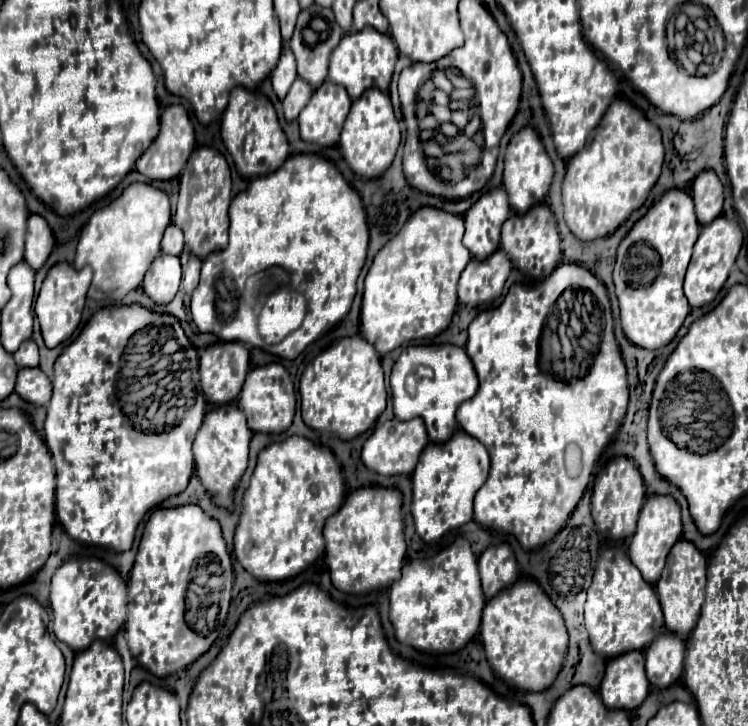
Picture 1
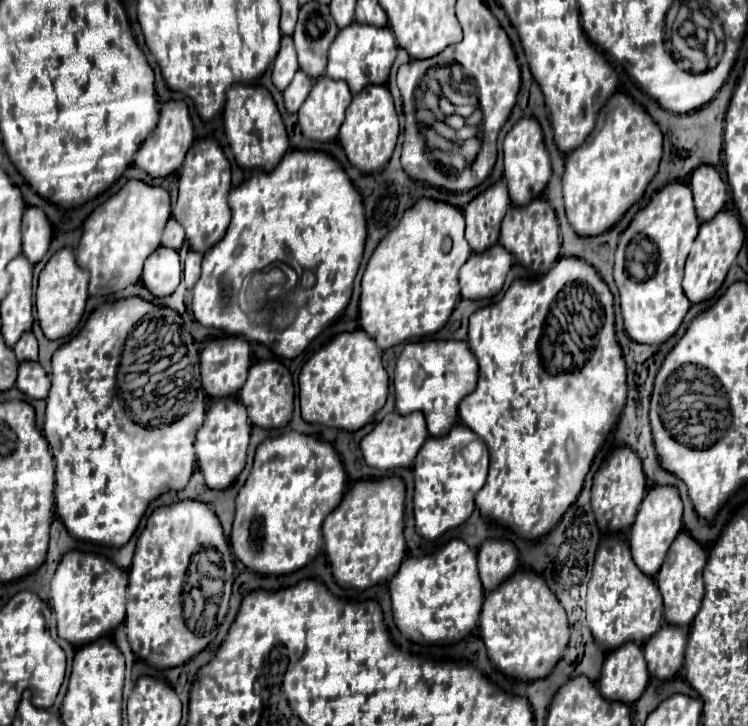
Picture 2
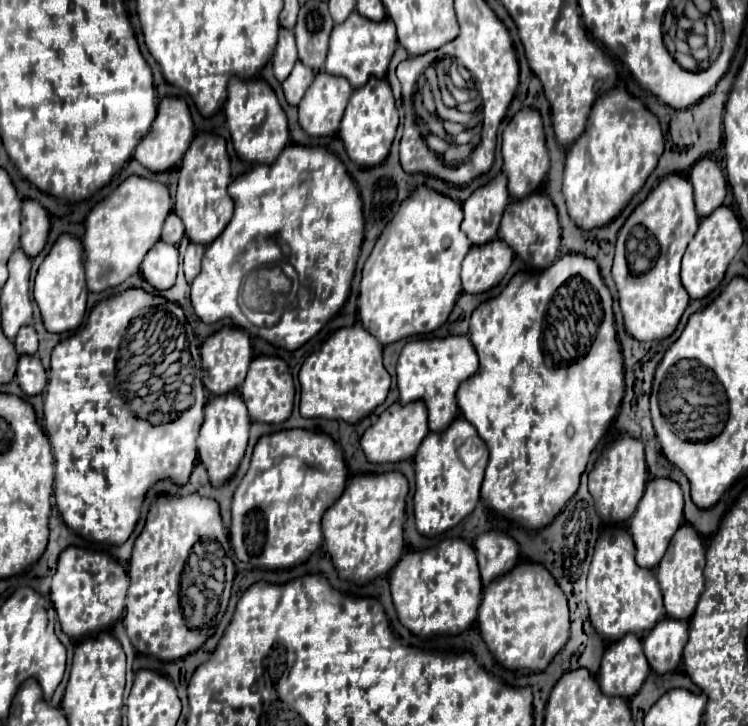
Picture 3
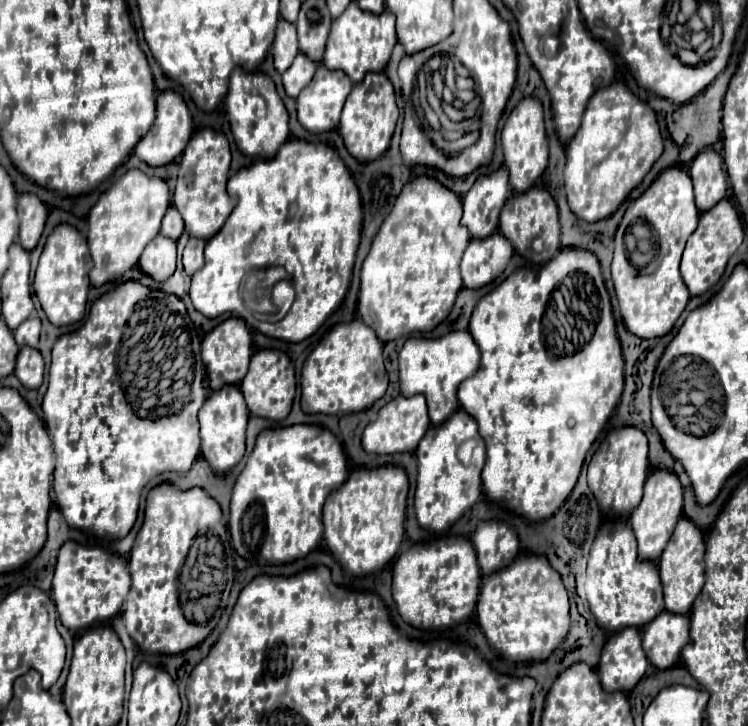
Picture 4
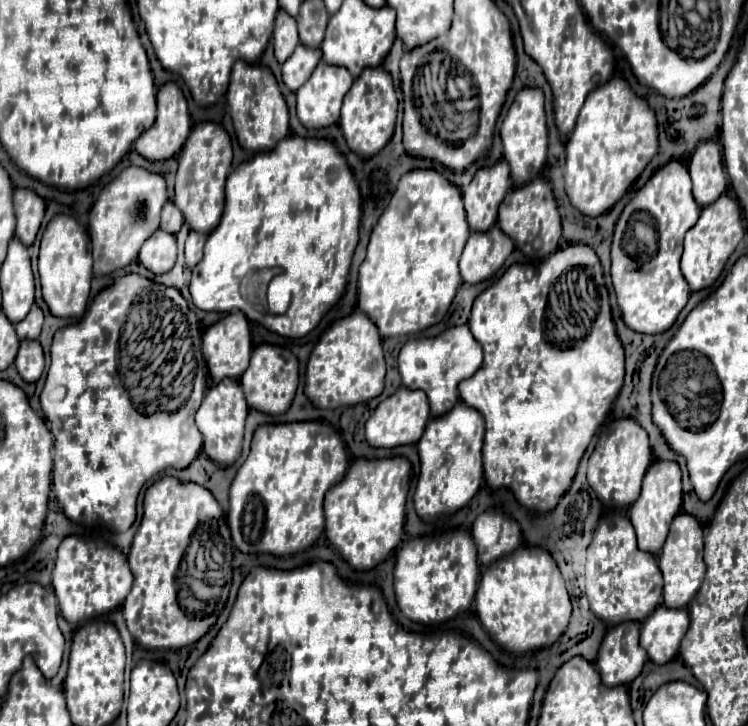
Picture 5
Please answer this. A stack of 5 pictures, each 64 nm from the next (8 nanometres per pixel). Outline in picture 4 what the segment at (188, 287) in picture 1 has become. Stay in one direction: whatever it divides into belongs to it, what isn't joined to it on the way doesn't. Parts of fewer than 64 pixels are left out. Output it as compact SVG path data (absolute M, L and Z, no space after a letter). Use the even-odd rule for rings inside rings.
M190 236L188 244L184 248L184 254L182 254L182 264L184 264L184 270L188 276L192 276L204 264L204 244L206 244L206 240Z

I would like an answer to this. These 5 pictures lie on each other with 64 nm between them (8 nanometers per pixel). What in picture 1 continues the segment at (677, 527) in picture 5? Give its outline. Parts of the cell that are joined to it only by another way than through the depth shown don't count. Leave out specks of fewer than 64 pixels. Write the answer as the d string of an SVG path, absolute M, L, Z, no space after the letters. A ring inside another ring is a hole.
M678 540L666 560L664 572L656 582L656 592L664 610L666 628L678 636L688 636L690 630L696 626L700 616L700 608L704 604L704 588L706 588L706 556L700 552L692 542Z

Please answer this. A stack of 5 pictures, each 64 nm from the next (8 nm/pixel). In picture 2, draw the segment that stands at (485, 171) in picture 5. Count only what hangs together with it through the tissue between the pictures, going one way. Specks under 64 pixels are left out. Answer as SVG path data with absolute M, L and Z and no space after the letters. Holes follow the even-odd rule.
M498 180L464 206L462 212L466 218L466 240L474 252L484 252L486 248L498 244L500 222L508 206L510 200L504 180Z

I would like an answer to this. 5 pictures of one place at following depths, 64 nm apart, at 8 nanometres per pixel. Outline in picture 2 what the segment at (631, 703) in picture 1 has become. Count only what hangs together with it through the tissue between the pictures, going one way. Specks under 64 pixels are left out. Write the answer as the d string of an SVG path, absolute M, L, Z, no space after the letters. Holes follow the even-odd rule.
M624 644L624 648L616 648L616 652L606 656L598 688L606 700L632 704L642 696L648 678L642 648L638 644Z

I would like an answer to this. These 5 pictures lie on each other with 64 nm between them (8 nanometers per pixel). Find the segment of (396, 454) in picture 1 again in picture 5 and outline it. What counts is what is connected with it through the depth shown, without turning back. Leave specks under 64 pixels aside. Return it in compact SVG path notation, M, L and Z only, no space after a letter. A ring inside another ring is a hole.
M400 386L390 398L378 404L374 414L366 422L366 440L370 446L382 446L382 448L394 448L400 444L416 444L424 432L426 422L430 420L430 408L428 398L424 392L412 392L412 388Z

